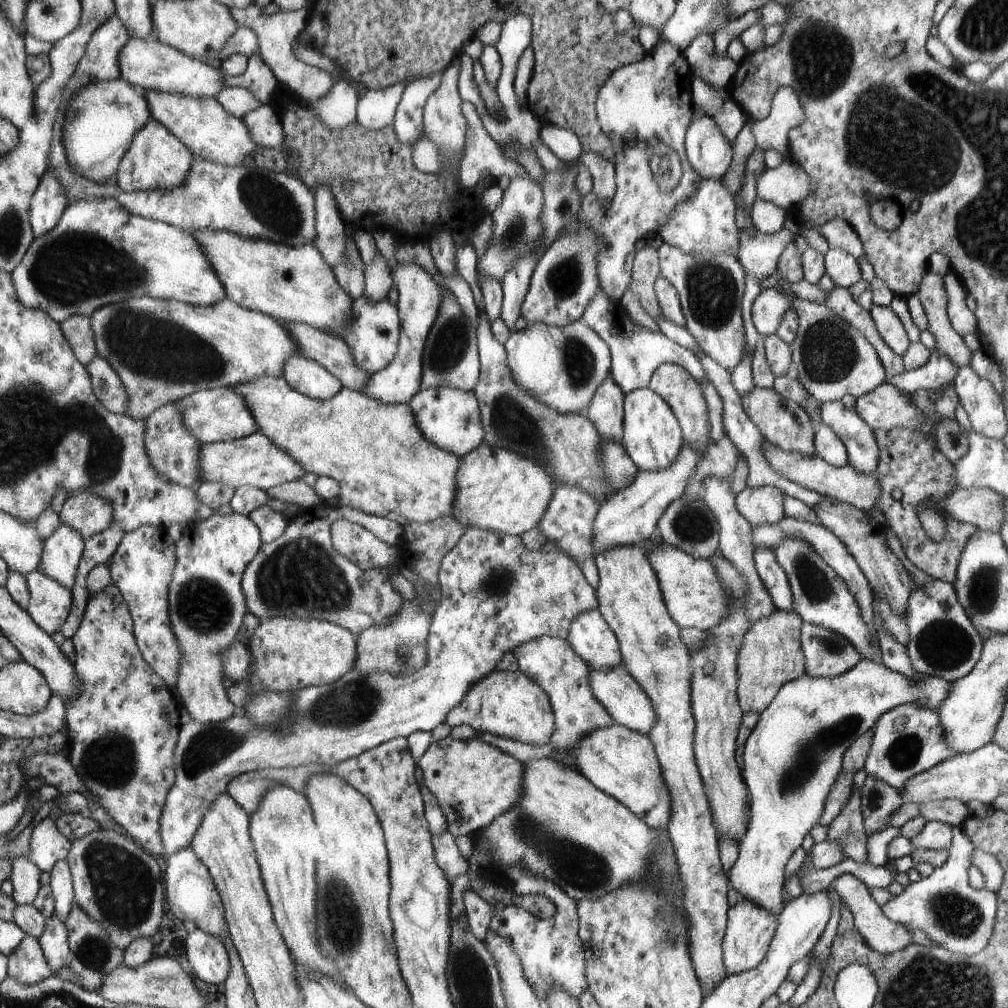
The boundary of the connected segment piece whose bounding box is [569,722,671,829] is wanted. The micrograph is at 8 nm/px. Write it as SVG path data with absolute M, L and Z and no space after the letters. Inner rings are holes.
M615 722L612 726L585 734L569 756L575 761L577 770L596 788L613 796L651 829L667 828L671 817L671 799L648 735Z

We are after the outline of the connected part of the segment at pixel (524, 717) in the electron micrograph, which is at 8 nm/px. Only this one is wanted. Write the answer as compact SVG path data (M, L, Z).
M497 671L475 682L462 702L448 712L445 722L452 728L468 725L477 731L518 741L527 745L545 747L551 742L555 729L554 713L544 689L522 671Z

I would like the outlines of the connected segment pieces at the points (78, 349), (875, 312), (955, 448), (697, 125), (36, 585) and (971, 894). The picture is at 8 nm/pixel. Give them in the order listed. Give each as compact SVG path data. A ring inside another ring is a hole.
M74 315L62 321L59 325L75 357L84 366L98 355L96 345L93 342L89 317Z
M872 305L871 314L875 329L880 338L898 355L903 357L911 343L900 319L890 307Z
M943 419L933 427L933 433L936 437L937 449L950 462L964 458L970 450L968 435L960 428L958 422L954 419Z
M692 117L685 136L685 149L690 166L702 179L725 176L732 162L732 147L712 117Z
M42 571L22 575L29 590L27 613L48 636L60 632L72 606L71 592Z
M954 827L952 836L948 860L929 877L910 883L880 908L886 918L910 931L923 932L938 947L970 956L980 952L993 933L997 894L971 884L968 873L974 846L961 827Z

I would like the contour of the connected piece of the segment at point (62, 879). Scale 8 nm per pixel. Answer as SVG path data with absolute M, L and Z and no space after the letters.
M62 859L56 862L50 871L50 888L55 902L55 912L65 922L75 901L73 878L68 863Z

